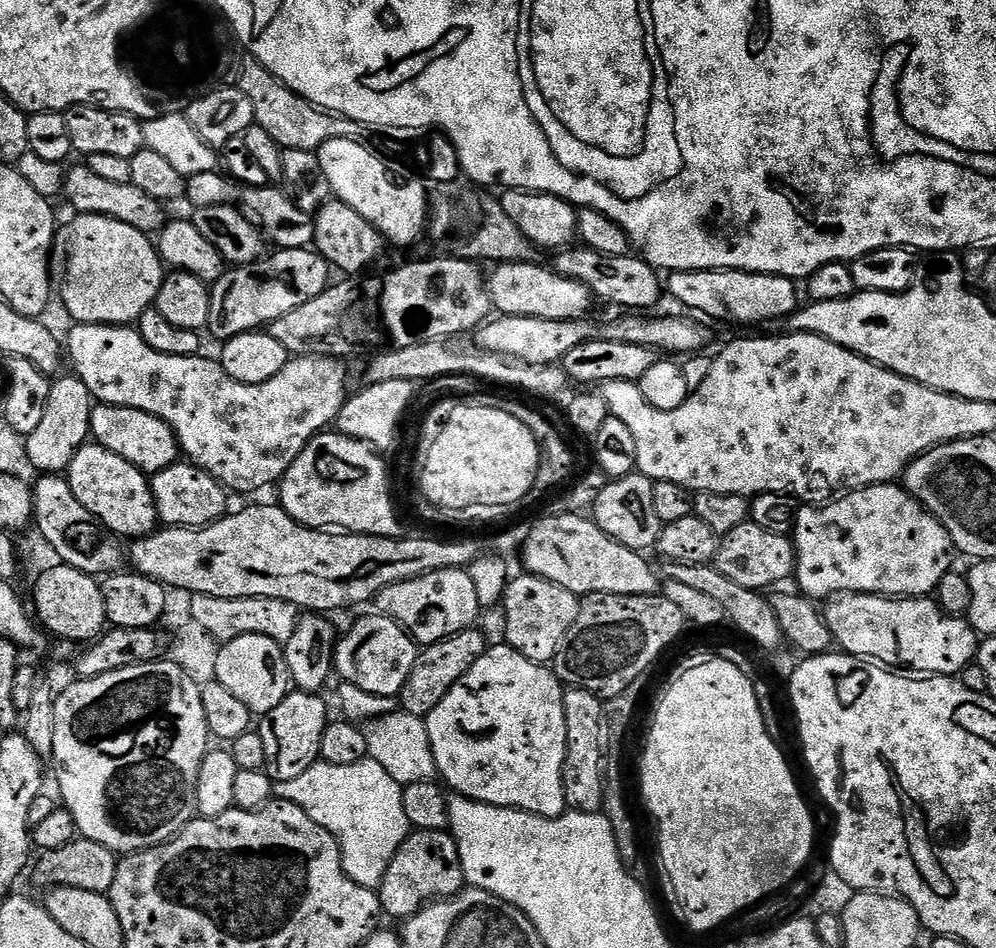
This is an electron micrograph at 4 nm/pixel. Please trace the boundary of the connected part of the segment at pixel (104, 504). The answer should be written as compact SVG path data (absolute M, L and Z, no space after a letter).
M89 442L74 454L66 479L70 490L74 490L74 498L117 536L139 538L157 531L156 503L149 477L126 462L126 458L118 458L118 454L110 454L101 444Z

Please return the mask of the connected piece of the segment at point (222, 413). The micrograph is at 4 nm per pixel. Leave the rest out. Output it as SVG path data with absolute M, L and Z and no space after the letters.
M76 324L73 332L66 336L66 356L72 359L75 375L79 376L82 382L86 382L86 390L90 390L93 401L102 404L113 404L123 408L137 408L151 416L162 418L167 424L172 425L177 442L180 443L181 453L197 468L214 477L220 484L224 485L229 493L235 492L256 492L259 488L268 488L284 479L284 473L289 466L302 454L302 450L311 442L315 436L320 435L335 421L336 415L342 410L345 400L350 395L348 388L348 368L343 359L333 358L331 356L297 356L289 359L286 366L274 378L270 378L261 384L243 384L230 374L215 359L207 360L204 354L199 356L175 356L174 354L158 354L158 350L150 350L146 342L140 337L139 331L135 327L125 326L122 324Z

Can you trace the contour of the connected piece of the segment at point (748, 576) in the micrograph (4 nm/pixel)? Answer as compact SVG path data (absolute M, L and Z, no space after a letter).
M751 522L730 530L718 546L714 561L716 569L730 582L738 582L738 586L749 588L752 592L775 589L784 579L791 577L796 570L796 545L789 537L782 534L770 534L770 530L762 530L762 526Z

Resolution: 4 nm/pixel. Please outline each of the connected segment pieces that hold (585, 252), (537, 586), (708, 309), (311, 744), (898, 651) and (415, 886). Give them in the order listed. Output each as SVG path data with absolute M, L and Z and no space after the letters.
M569 246L557 251L555 256L555 272L585 284L597 301L605 300L608 304L628 308L624 310L644 310L640 308L654 307L660 300L660 292L662 296L661 273L639 255L598 254L583 246Z
M531 574L513 575L512 579L508 581L508 589L502 601L505 636L503 636L503 639L508 647L518 650L518 654L530 658L530 662L545 666L551 665L558 654L558 646L562 646L562 638L566 638L570 626L574 626L574 622L578 618L580 601L581 597L575 596L570 590L566 590L541 576Z
M737 268L668 272L666 276L667 295L669 292L684 307L681 309L699 314L701 317L709 316L704 317L709 321L733 320L736 324L764 324L767 320L787 321L798 308L796 288L797 281L789 280L787 276L775 276L765 272L743 272Z
M289 691L288 696L259 721L258 731L266 749L264 771L273 782L290 782L290 778L306 774L306 770L320 760L322 734L330 723L328 704L322 697L314 692Z
M846 592L827 601L823 605L822 615L835 647L841 653L859 656L862 660L873 661L889 670L901 668L916 674L955 677L978 656L976 629L964 616L952 616L944 611L932 598L889 598L866 592Z
M412 830L398 854L394 854L390 866L386 866L386 874L378 889L380 910L385 917L393 916L397 922L403 922L425 904L457 896L465 887L462 860L452 833L448 830Z

